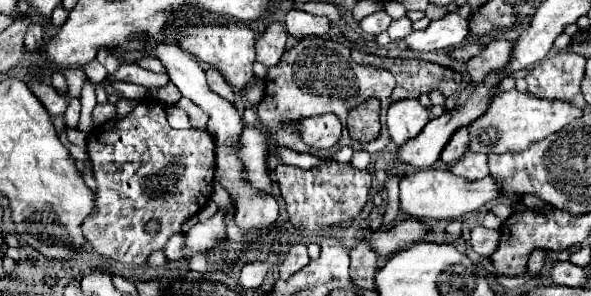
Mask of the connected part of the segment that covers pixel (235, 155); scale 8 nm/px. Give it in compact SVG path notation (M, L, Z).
M162 43L152 53L154 53L154 57L158 57L164 63L170 81L180 89L180 93L184 97L188 97L190 101L194 101L210 117L206 131L212 135L212 139L216 143L216 183L220 187L224 187L230 193L232 201L236 203L236 223L238 223L238 227L242 227L242 229L268 229L278 217L278 203L276 203L274 195L264 193L264 191L256 191L252 187L252 183L246 179L246 167L244 167L244 163L240 159L240 151L238 151L238 149L242 149L240 137L242 137L242 131L244 131L246 125L244 125L238 109L230 101L222 99L220 95L216 95L208 87L204 67L200 63L196 63L194 57L188 55L184 49Z

